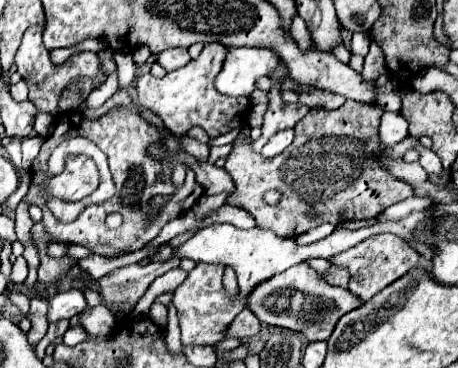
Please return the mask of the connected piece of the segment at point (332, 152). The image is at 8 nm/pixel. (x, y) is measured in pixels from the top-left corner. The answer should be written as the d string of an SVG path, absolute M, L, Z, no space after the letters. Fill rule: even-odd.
M346 100L338 110L310 110L306 118L296 124L294 142L280 156L270 160L262 154L254 154L250 144L234 148L224 166L236 184L236 192L228 202L248 210L260 228L272 230L282 238L292 238L322 222L340 224L376 218L388 206L414 196L410 184L392 178L392 174L380 166L378 154L402 160L406 150L413 149L420 140L409 135L398 142L398 146L392 146L392 150L380 146L378 112L383 113L378 106L364 106L352 100ZM268 190L282 192L278 204L270 206L264 202Z

